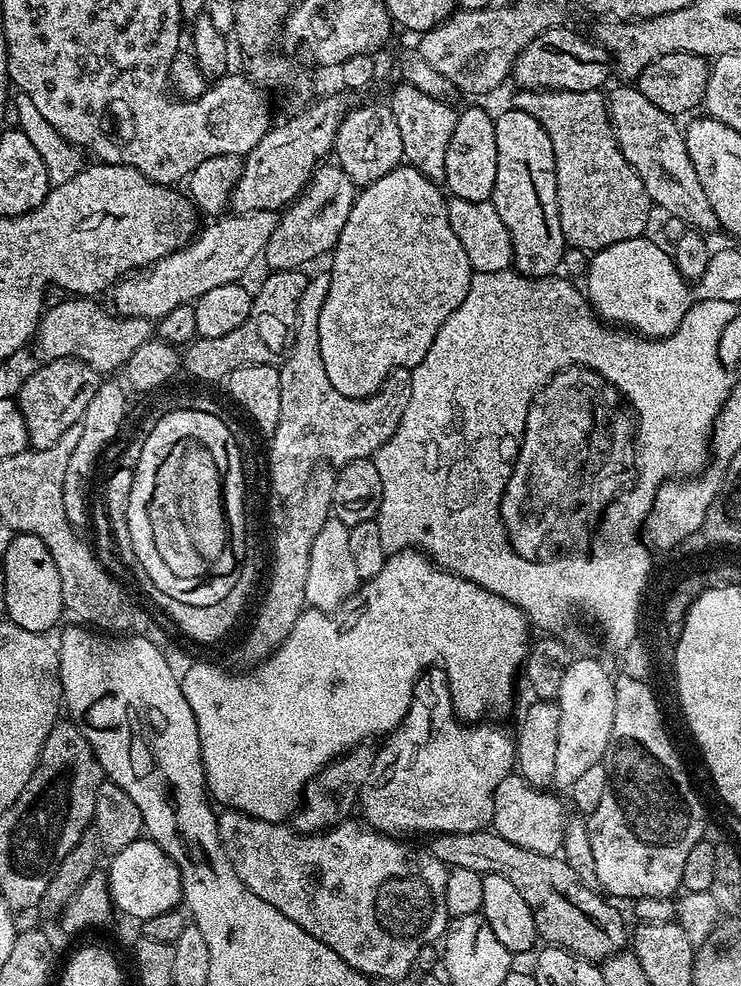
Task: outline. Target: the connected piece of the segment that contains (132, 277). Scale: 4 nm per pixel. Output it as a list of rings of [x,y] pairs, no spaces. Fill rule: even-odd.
[[[270,210],[237,212],[235,214],[225,215],[223,218],[213,219],[211,222],[208,222],[212,224],[206,225],[205,228],[203,225],[203,227],[201,227],[199,231],[195,233],[194,239],[191,242],[185,244],[184,247],[179,248],[177,252],[171,252],[170,255],[166,258],[162,258],[158,262],[154,262],[153,264],[148,265],[148,267],[146,268],[141,268],[139,272],[131,273],[125,276],[124,279],[117,280],[110,289],[110,297],[112,296],[113,304],[111,304],[111,307],[115,309],[115,311],[121,316],[140,316],[143,318],[143,320],[150,320],[155,322],[159,320],[160,317],[165,316],[166,314],[170,314],[170,310],[174,310],[174,306],[178,306],[179,304],[192,304],[197,298],[199,298],[199,296],[201,296],[202,294],[206,294],[206,290],[214,290],[214,286],[226,286],[227,284],[237,283],[237,281],[241,279],[240,275],[242,275],[243,272],[251,266],[252,259],[254,259],[255,256],[257,259],[257,257],[259,257],[261,253],[263,253],[266,242],[270,242],[270,234],[274,234],[274,226],[276,225],[277,219],[277,213]]]

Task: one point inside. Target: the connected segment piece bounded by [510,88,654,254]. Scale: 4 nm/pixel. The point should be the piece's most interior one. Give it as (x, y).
(601, 201)

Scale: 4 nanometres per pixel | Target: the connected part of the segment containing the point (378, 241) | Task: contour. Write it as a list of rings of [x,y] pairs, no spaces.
[[[401,166],[359,189],[350,218],[346,218],[346,226],[342,226],[342,234],[330,253],[331,260],[328,293],[322,302],[322,314],[318,314],[322,366],[338,394],[365,400],[384,385],[395,368],[411,370],[426,358],[426,350],[442,330],[442,322],[462,306],[466,290],[470,290],[472,258],[462,250],[462,242],[458,242],[458,234],[450,226],[448,200],[441,185],[418,170]]]

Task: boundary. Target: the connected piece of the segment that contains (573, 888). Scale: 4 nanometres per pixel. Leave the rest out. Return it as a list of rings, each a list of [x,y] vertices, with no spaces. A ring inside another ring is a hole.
[[[488,828],[467,831],[466,834],[437,833],[429,840],[429,852],[451,869],[472,870],[483,876],[498,873],[508,877],[530,906],[537,937],[543,943],[565,949],[595,964],[603,963],[625,949],[628,929],[619,910],[610,904],[612,902],[607,897],[582,882],[563,857],[525,850]]]

